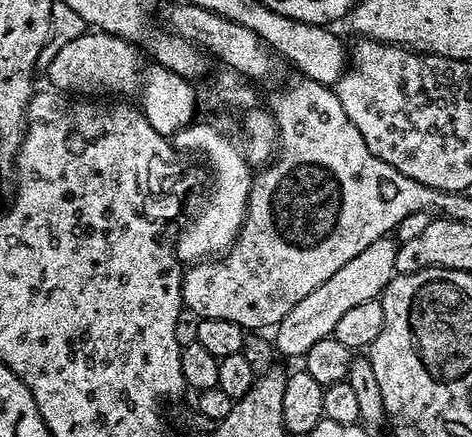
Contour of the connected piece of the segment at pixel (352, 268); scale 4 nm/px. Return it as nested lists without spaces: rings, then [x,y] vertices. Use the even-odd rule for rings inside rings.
[[[386,236],[375,240],[375,244],[367,244],[359,256],[347,260],[335,276],[323,280],[311,296],[303,296],[287,316],[277,323],[275,327],[275,350],[278,355],[286,354],[289,358],[300,359],[311,348],[311,344],[316,344],[318,340],[330,337],[339,324],[339,319],[351,308],[356,308],[359,304],[367,304],[367,300],[372,298],[380,299],[385,285],[395,276],[395,256],[397,255],[398,243],[392,237]]]

